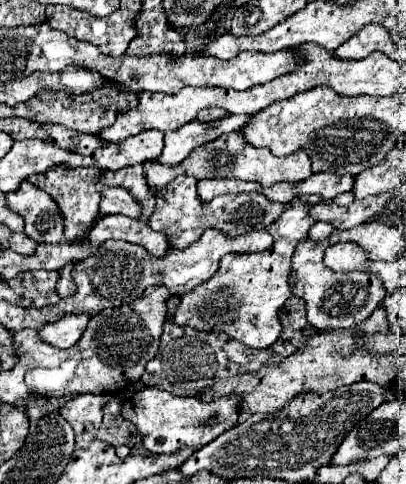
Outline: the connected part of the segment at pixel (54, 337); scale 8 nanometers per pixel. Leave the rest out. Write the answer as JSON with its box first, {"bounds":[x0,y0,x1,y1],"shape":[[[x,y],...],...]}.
{"bounds":[38,315,90,349],"shape":[[[66,315],[60,321],[44,325],[44,329],[40,329],[38,335],[42,341],[50,343],[52,347],[68,349],[82,337],[88,319],[90,319],[88,315]]]}

